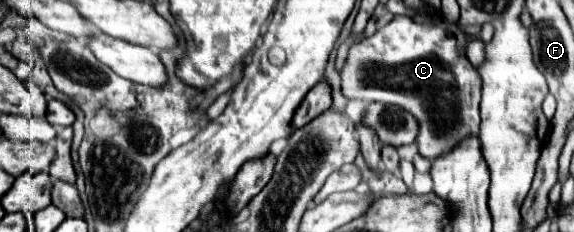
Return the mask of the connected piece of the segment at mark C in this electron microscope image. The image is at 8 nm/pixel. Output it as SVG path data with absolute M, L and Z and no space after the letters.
M395 16L387 26L379 28L379 32L375 32L373 36L365 38L363 42L359 44L353 44L349 48L349 56L341 68L341 92L345 98L359 98L359 100L365 100L365 102L381 102L381 104L391 104L391 106L399 106L407 112L411 112L419 124L419 136L417 136L417 148L419 148L419 154L423 158L429 158L429 160L435 160L443 154L449 154L459 142L463 142L463 138L469 138L469 136L477 136L479 134L479 124L481 124L481 118L479 118L479 102L481 102L481 76L477 72L475 66L471 66L471 62L467 60L465 56L465 44L467 44L467 34L463 34L455 24L447 24L447 22L441 22L441 20L433 20L429 24L417 24L413 22L413 18L409 16Z

